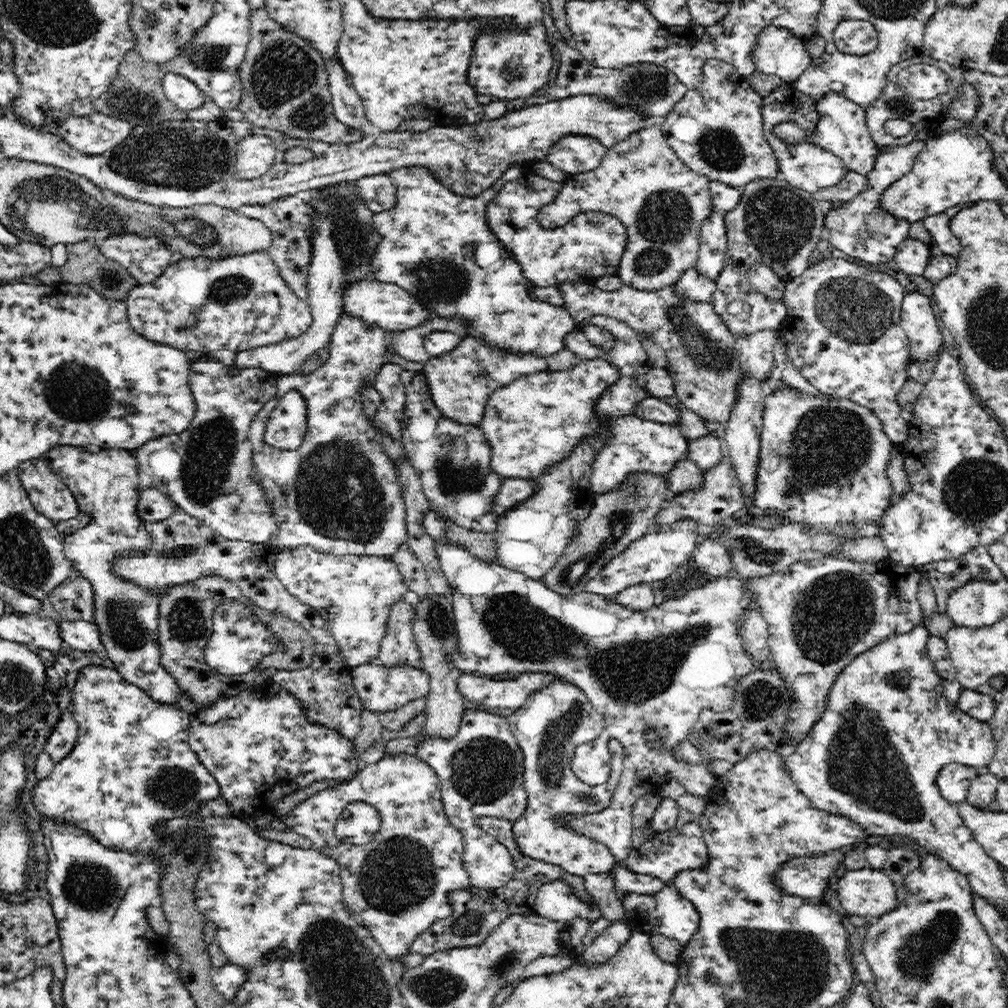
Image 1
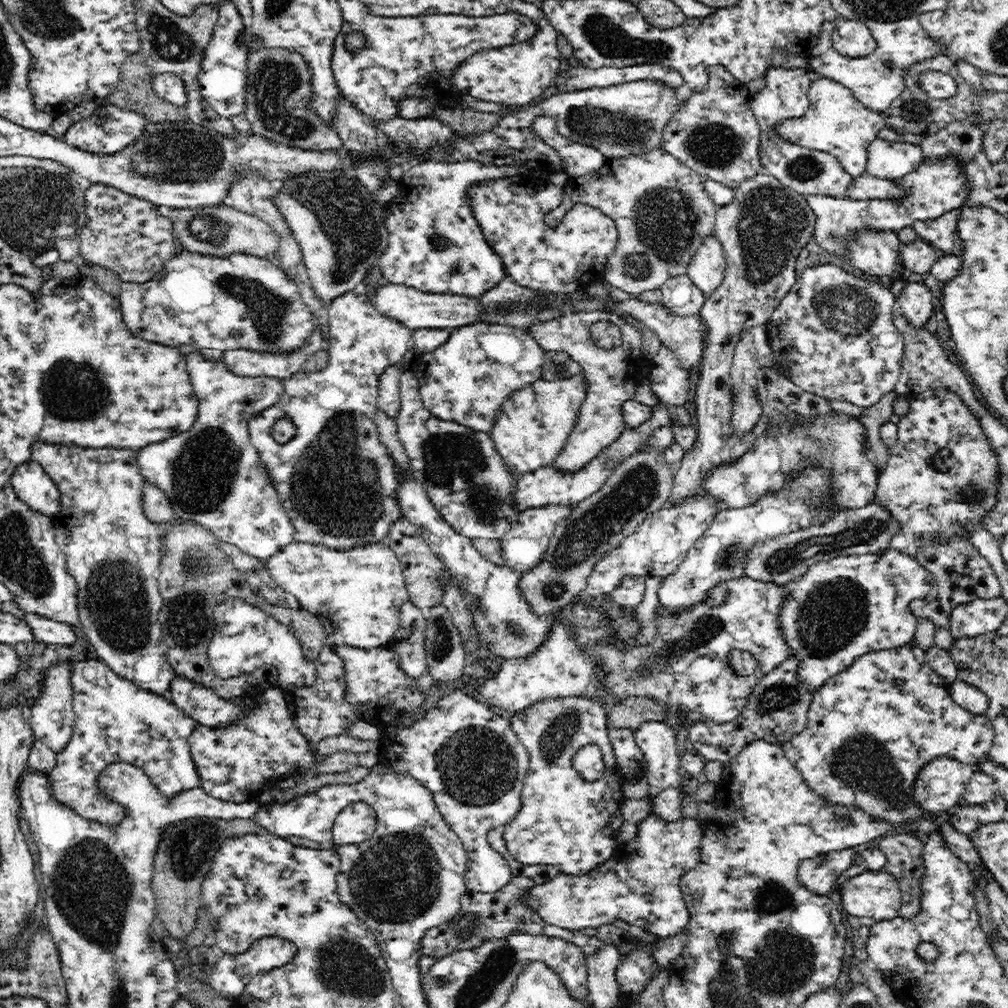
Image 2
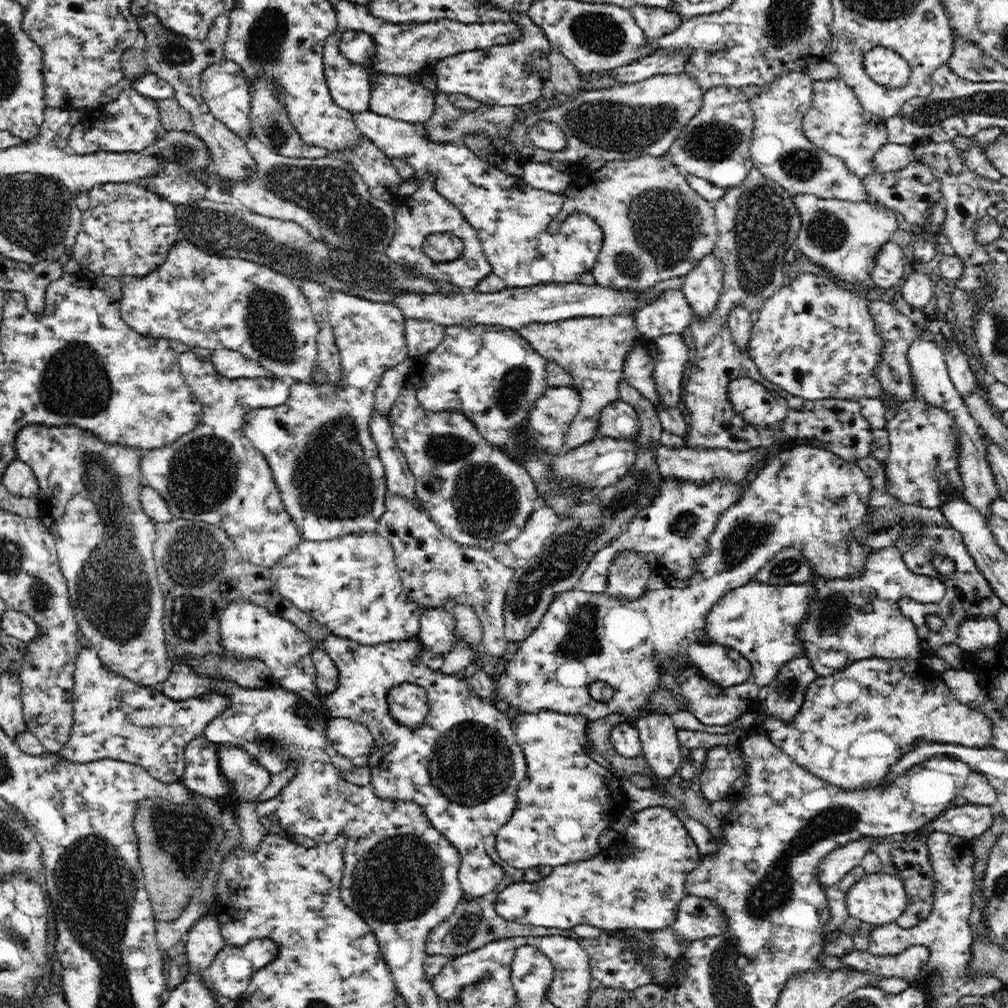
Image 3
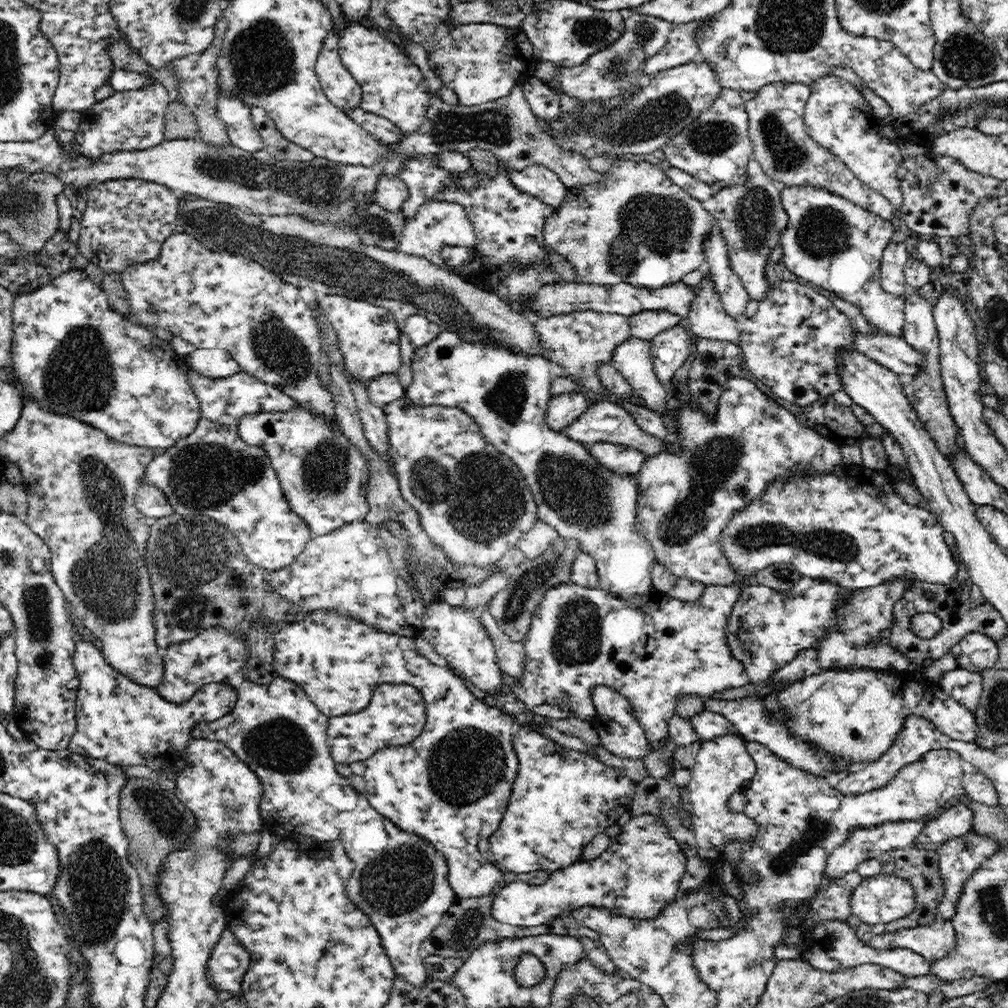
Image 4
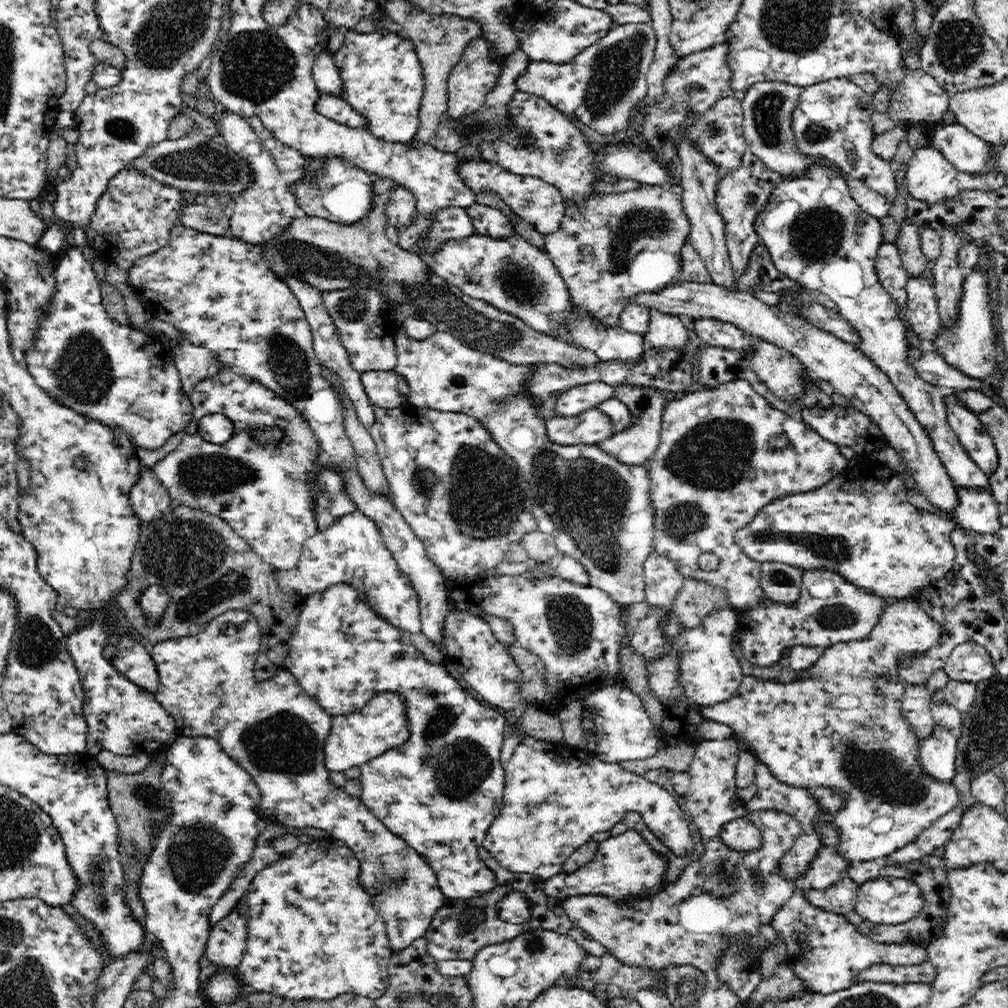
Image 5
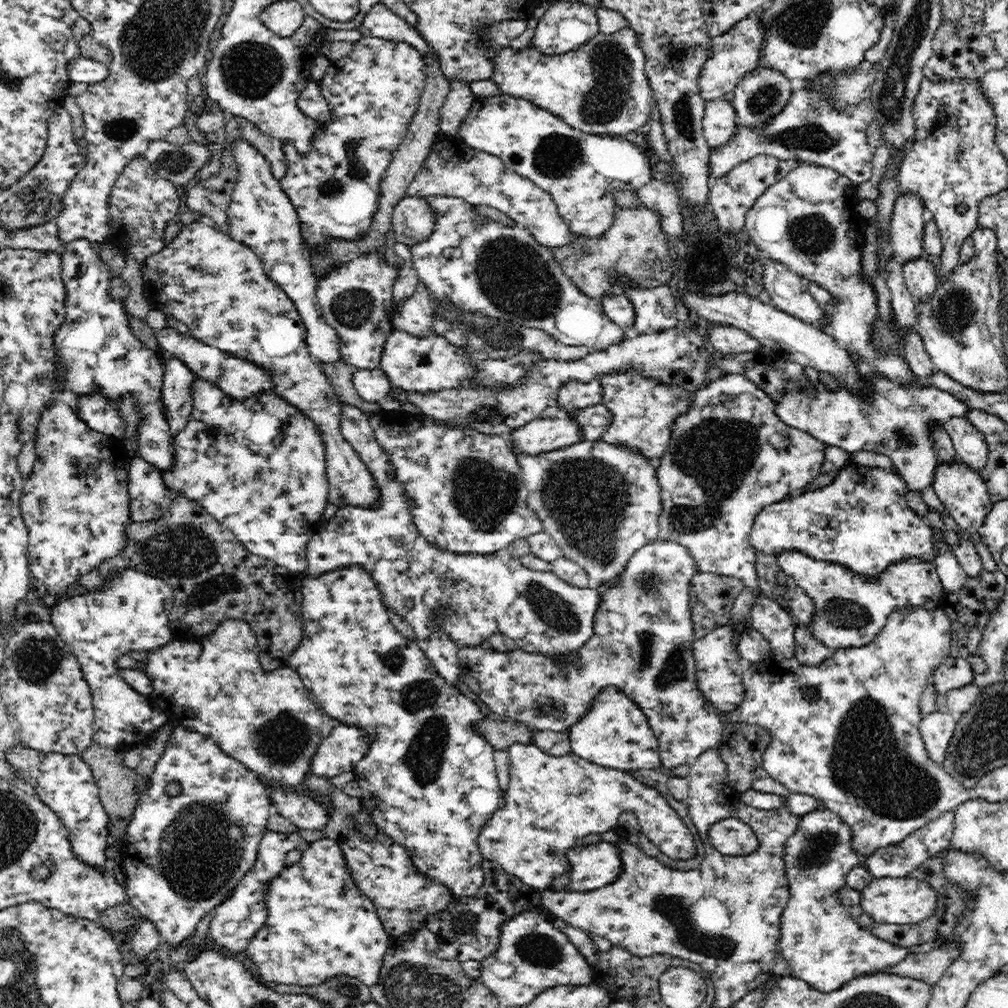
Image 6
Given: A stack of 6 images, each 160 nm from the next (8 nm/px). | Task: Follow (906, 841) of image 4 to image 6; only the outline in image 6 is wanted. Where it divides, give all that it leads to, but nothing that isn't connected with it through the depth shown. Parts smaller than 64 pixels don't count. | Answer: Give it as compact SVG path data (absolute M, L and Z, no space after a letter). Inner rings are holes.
M902 606L897 607L892 614L888 615L884 628L876 635L876 638L872 639L872 642L868 642L864 646L836 648L830 660L826 658L817 666L803 665L795 656L776 659L770 654L763 661L745 664L745 672L743 673L745 700L736 711L725 714L726 721L746 722L749 725L760 725L769 730L772 741L763 755L763 773L776 782L782 783L792 793L808 794L808 796L818 798L827 810L834 812L841 819L841 822L849 826L852 831L852 849L862 858L882 847L902 842L910 833L922 829L928 822L936 820L946 812L955 812L960 804L964 804L974 797L971 789L961 785L942 766L936 764L928 756L929 753L925 750L919 730L919 722L922 720L922 713L919 710L922 693L931 683L933 672L949 657L948 652L950 652L952 640L950 628L950 619L942 609L924 610L920 606Z

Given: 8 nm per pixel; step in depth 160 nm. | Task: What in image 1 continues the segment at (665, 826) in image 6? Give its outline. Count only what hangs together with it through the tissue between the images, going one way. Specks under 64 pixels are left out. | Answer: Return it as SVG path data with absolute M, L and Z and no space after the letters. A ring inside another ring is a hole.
M560 678L542 686L539 690L528 694L523 706L515 710L512 716L507 717L509 727L513 736L517 739L518 747L523 754L523 777L524 788L528 793L528 810L522 814L522 818L513 822L513 829L516 837L516 848L528 856L551 862L559 866L563 871L571 874L578 874L581 877L584 874L608 873L612 870L616 859L608 850L608 847L592 839L574 833L570 829L564 829L554 825L552 821L555 815L561 813L592 813L601 812L611 802L612 790L619 783L623 770L623 760L625 753L618 743L611 743L609 751L611 752L612 775L602 786L592 786L586 784L578 778L578 775L572 770L571 764L575 755L576 748L588 742L598 740L604 733L603 724L598 719L592 704L584 691L574 684L568 683Z

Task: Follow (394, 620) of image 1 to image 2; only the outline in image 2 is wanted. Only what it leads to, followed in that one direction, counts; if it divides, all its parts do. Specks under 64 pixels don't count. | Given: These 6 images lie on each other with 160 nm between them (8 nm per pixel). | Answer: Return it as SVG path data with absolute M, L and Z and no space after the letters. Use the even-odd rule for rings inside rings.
M406 600L400 606L398 630L392 635L384 648L392 650L398 657L398 667L408 679L417 679L427 671L426 655L424 652L425 610L418 608L411 600Z

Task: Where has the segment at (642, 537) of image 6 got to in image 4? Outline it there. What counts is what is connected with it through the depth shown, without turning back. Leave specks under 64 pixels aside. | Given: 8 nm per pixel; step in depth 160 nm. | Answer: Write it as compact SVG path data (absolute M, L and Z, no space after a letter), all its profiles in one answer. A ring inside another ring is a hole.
M446 331L440 334L439 338L430 342L426 346L417 348L414 351L414 355L411 358L411 368L413 369L413 381L411 385L405 389L407 395L418 406L445 406L456 407L464 410L468 413L481 428L482 436L496 448L498 452L506 454L506 456L512 459L512 462L516 464L516 467L524 475L525 482L528 483L530 490L533 492L534 500L538 505L538 518L553 526L562 536L575 536L582 541L582 551L591 552L594 558L597 560L598 574L600 586L602 590L606 590L623 600L628 600L634 595L645 595L653 586L651 572L653 566L657 564L654 551L650 543L642 539L642 535L638 533L638 521L636 521L636 506L638 495L640 494L638 479L635 476L620 477L604 468L601 468L596 459L590 456L590 453L586 451L584 444L576 442L570 439L566 434L560 434L550 429L544 421L544 412L546 412L546 406L553 394L551 393L551 380L552 376L565 376L562 367L556 363L550 362L546 357L531 352L525 352L524 350L518 350L517 348L511 348L509 344L503 344L503 342L468 342L462 339L456 332Z

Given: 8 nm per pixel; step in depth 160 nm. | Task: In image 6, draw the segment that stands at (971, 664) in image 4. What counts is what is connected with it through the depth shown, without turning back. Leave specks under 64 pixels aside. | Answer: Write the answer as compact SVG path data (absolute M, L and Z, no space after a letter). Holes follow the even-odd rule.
M948 657L933 672L930 679L938 694L946 694L956 688L963 688L975 681L975 672L966 658Z

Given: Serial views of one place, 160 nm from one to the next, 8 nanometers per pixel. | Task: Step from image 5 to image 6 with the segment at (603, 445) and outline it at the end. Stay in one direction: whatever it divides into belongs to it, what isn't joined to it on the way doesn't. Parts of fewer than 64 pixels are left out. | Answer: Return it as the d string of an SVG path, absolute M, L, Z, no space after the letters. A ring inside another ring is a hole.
M636 369L616 371L599 378L603 386L602 404L611 410L612 420L601 440L609 445L620 445L646 458L661 458L672 440L672 424L676 416L692 406L694 393L678 385L658 383L644 377Z

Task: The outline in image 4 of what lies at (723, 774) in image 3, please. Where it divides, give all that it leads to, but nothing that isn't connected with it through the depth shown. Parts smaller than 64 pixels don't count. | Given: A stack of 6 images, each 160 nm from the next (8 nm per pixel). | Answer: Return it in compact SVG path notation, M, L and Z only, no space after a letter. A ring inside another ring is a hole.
M733 734L708 740L701 745L696 764L690 768L691 779L688 788L693 807L693 825L695 826L697 849L699 855L709 861L709 866L711 866L716 858L717 860L722 860L724 842L728 842L728 839L744 842L753 838L754 832L758 830L758 826L754 825L750 818L747 818L742 813L731 813L727 808L728 798L738 790L743 782L754 778L757 771L755 760L747 752L745 745L746 741L744 739Z

